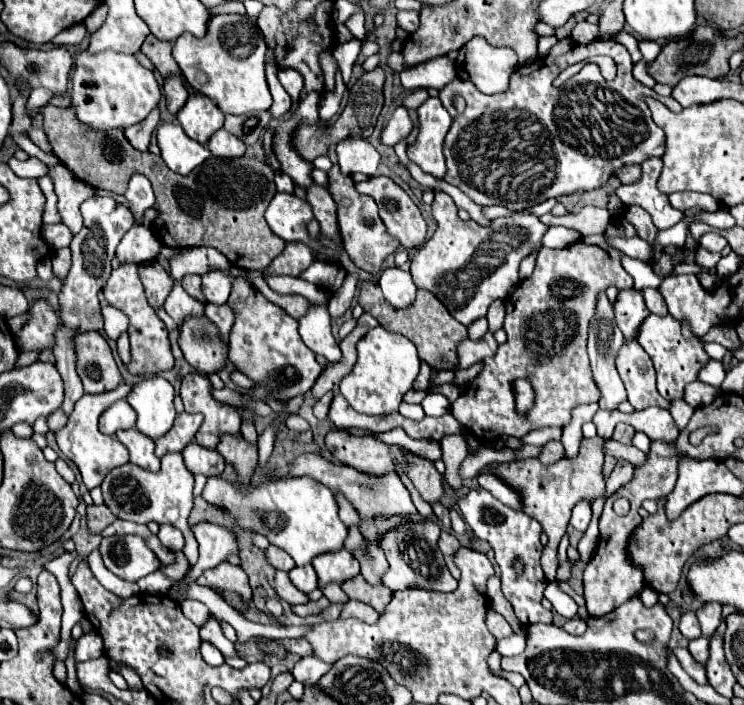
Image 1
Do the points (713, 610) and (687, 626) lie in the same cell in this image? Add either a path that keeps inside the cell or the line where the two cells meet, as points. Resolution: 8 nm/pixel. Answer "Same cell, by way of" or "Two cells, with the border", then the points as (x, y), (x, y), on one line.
Two cells, with the border (695, 612), (701, 626), (702, 636)

